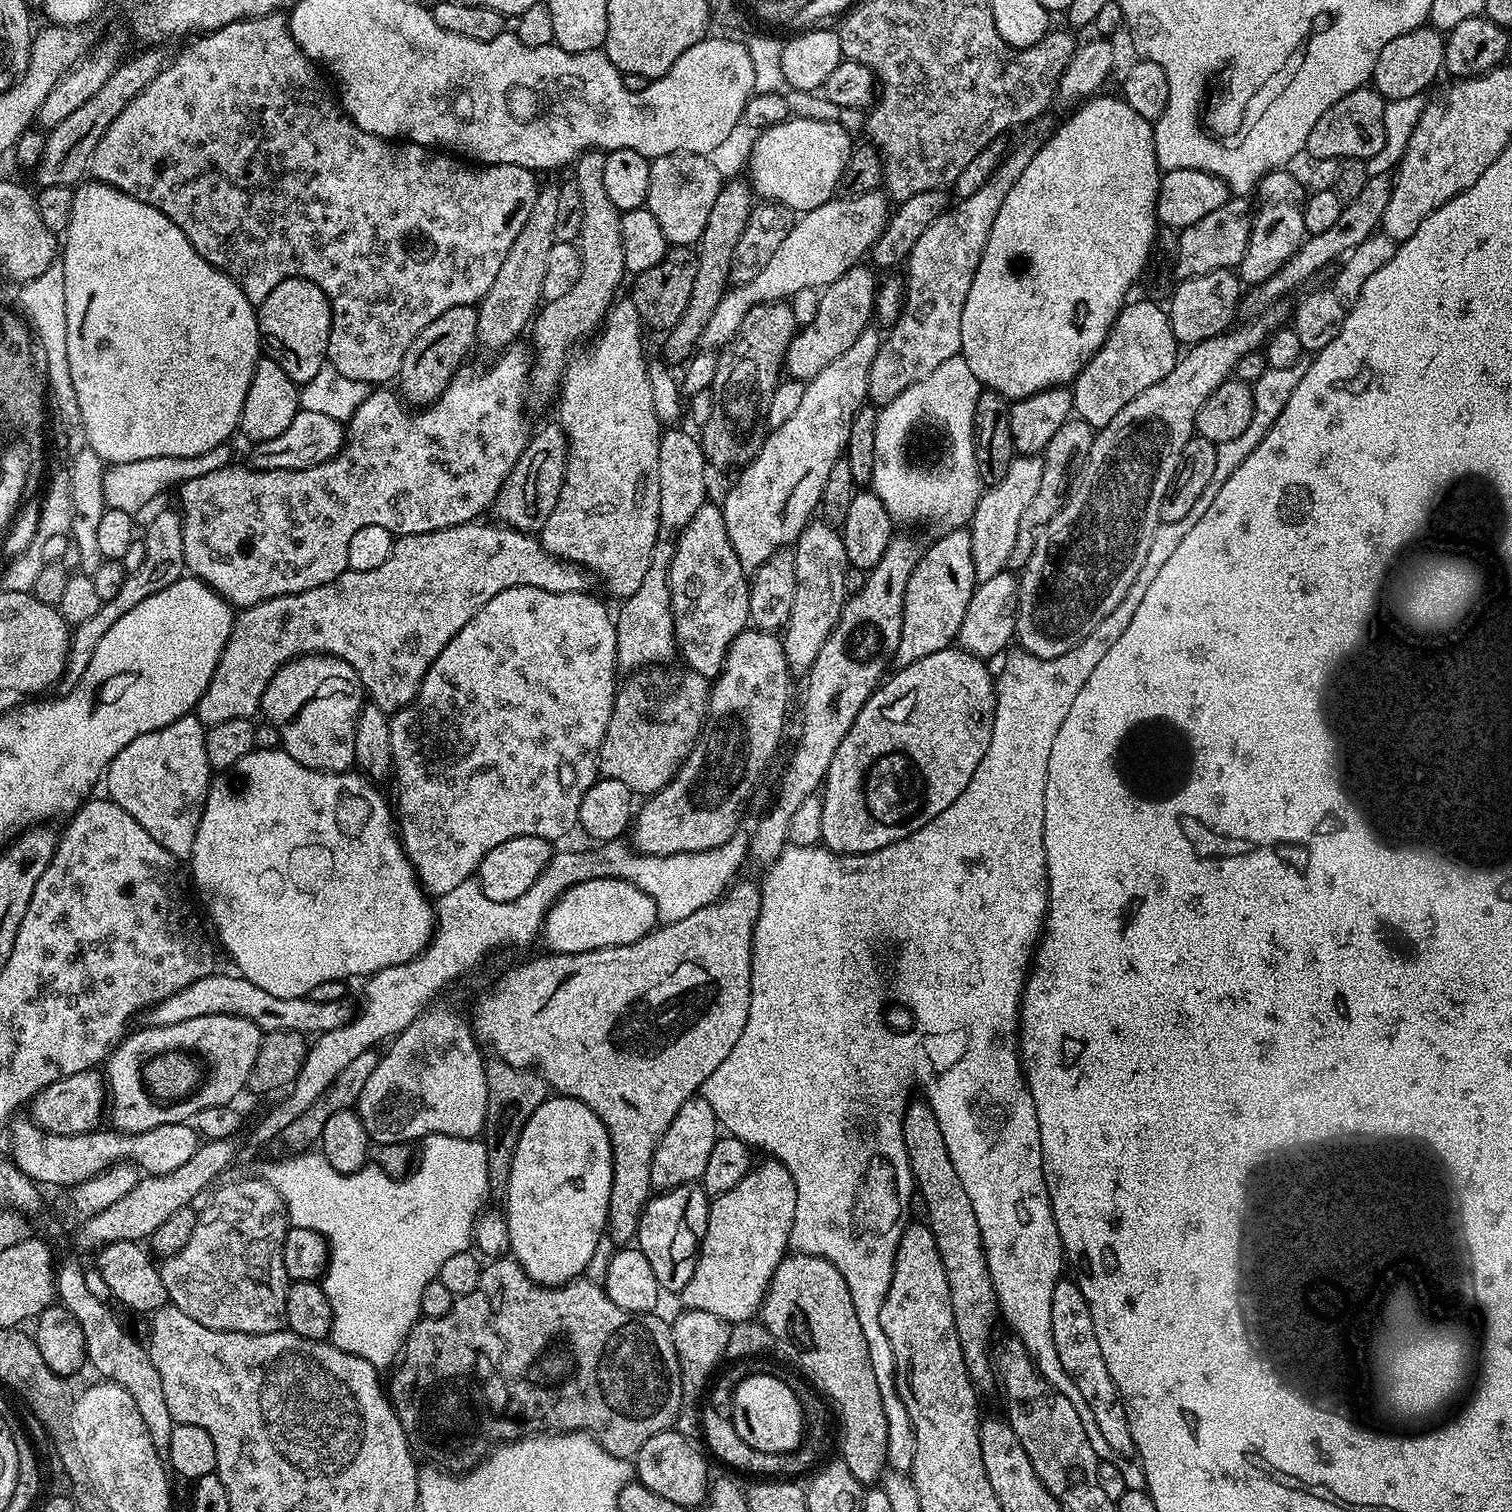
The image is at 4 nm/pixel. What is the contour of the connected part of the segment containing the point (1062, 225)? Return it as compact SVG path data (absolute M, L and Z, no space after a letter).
M1096 94L1085 99L1079 105L1081 108L1045 142L1044 148L1043 144L1037 147L1030 166L1022 170L1022 178L1014 182L1010 194L1006 194L994 218L994 226L978 262L974 282L970 282L970 294L966 294L966 306L962 310L960 351L970 370L974 370L974 378L978 378L985 389L1007 396L1009 401L1021 400L1024 396L1047 388L1064 386L1075 380L1086 362L1094 358L1102 342L1106 342L1116 315L1129 299L1128 291L1131 290L1132 283L1143 274L1144 267L1148 264L1148 255L1151 254L1152 243L1156 240L1156 200L1159 198L1162 169L1156 161L1153 121L1142 118L1142 114L1138 114L1138 110L1134 110L1119 95L1104 95Z

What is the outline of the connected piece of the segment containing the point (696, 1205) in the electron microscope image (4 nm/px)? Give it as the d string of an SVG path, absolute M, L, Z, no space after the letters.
M696 1182L661 1191L644 1205L635 1243L646 1254L646 1262L650 1262L654 1278L658 1278L665 1293L679 1294L686 1282L690 1282L696 1257L700 1255L700 1241L706 1234L709 1207L708 1193Z

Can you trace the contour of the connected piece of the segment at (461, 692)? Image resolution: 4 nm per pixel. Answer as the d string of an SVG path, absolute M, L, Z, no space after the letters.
M519 584L516 588L502 590L497 596L490 598L490 602L486 602L486 606L482 606L482 610L478 610L478 614L474 614L474 618L470 618L470 622L466 622L466 626L462 626L462 630L458 630L458 634L454 634L454 638L444 647L442 654L438 654L438 658L424 676L424 681L420 687L420 692L416 695L416 699L412 701L407 710L395 713L390 720L390 746L392 747L392 759L394 761L394 780L400 783L400 812L404 815L401 820L400 817L398 820L398 836L404 845L404 851L408 853L408 860L412 863L412 869L416 872L416 879L420 881L425 893L431 894L436 898L450 894L450 890L454 890L454 886L462 886L462 882L471 880L477 875L482 858L486 858L486 854L490 854L490 850L494 850L494 846L502 846L502 842L506 842L510 838L537 836L549 842L557 842L556 840L562 839L571 828L575 829L577 827L580 819L582 798L586 794L586 790L590 790L592 783L598 779L598 761L602 738L606 734L606 726L610 722L610 714L618 691L618 679L616 680L616 676L618 677L614 616L611 611L608 613L604 609L603 602L595 600L592 594L581 594L579 592L558 594L557 592L538 590L528 584Z

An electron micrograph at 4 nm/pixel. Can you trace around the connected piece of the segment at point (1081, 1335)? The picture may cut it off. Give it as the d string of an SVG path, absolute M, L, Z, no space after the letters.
M1061 1278L1054 1286L1054 1295L1050 1297L1050 1330L1054 1330L1054 1347L1058 1349L1058 1359L1062 1361L1066 1374L1070 1374L1074 1386L1078 1386L1078 1394L1086 1398L1086 1406L1090 1406L1098 1422L1098 1430L1110 1445L1111 1455L1135 1457L1136 1447L1130 1434L1130 1422L1126 1418L1126 1406L1118 1386L1114 1386L1114 1378L1110 1378L1110 1370L1106 1370L1102 1349L1094 1334L1090 1306L1075 1279Z

